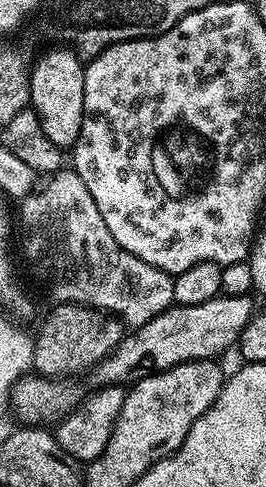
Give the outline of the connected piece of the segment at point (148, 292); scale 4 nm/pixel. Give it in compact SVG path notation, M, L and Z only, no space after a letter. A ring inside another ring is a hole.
M60 169L46 180L47 183L31 192L26 199L22 200L17 207L17 223L23 226L23 255L27 258L29 266L35 270L35 275L51 290L51 295L55 298L56 304L60 303L79 303L82 307L98 307L100 311L105 311L113 315L118 315L128 328L134 329L145 325L149 321L153 321L153 317L157 317L161 312L166 311L168 307L175 303L175 294L173 293L174 278L168 271L157 269L153 265L149 265L145 261L141 261L141 257L133 257L133 253L129 253L121 245L117 245L117 241L113 237L113 233L109 233L109 225L105 225L101 212L97 209L97 201L93 201L93 197L89 194L89 189L85 189L85 181L81 181L81 177L73 169Z

